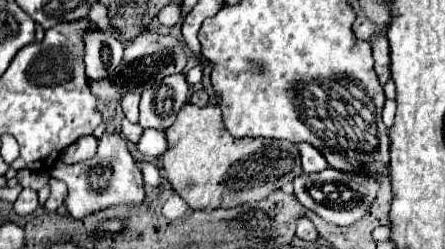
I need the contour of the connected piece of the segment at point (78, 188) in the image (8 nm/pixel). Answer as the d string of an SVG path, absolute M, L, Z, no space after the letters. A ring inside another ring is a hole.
M104 132L104 136L98 142L96 156L92 160L72 164L72 166L60 164L54 168L52 176L66 182L66 186L68 186L64 206L72 218L84 218L86 214L92 214L92 212L98 212L98 210L104 210L104 208L116 206L116 204L132 204L132 202L140 204L146 196L142 172L140 172L138 164L134 162L134 158L130 156L130 152L126 148L126 140L118 132ZM106 172L112 172L110 182L104 180Z

